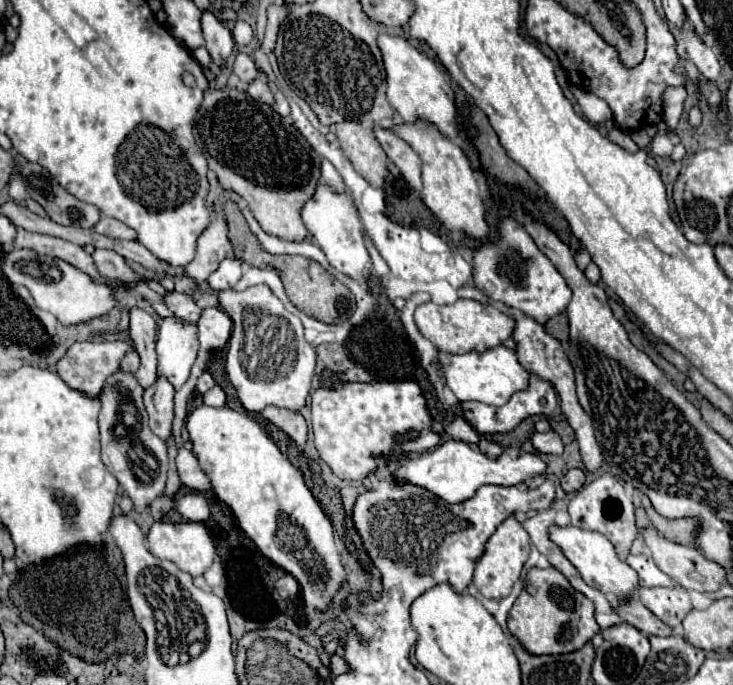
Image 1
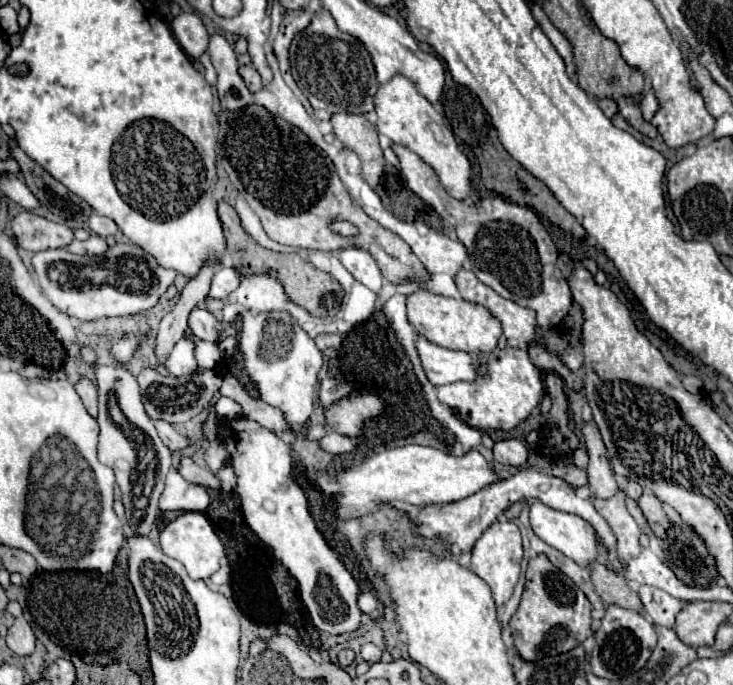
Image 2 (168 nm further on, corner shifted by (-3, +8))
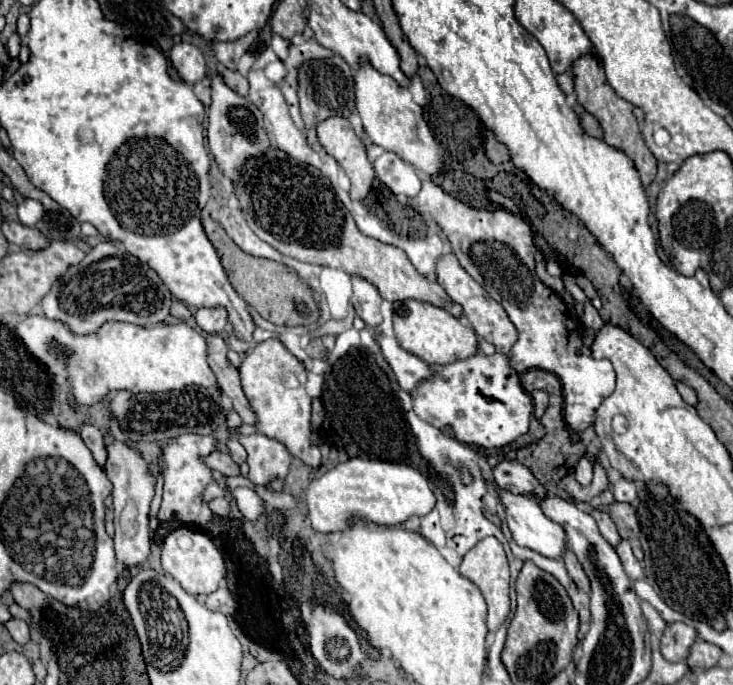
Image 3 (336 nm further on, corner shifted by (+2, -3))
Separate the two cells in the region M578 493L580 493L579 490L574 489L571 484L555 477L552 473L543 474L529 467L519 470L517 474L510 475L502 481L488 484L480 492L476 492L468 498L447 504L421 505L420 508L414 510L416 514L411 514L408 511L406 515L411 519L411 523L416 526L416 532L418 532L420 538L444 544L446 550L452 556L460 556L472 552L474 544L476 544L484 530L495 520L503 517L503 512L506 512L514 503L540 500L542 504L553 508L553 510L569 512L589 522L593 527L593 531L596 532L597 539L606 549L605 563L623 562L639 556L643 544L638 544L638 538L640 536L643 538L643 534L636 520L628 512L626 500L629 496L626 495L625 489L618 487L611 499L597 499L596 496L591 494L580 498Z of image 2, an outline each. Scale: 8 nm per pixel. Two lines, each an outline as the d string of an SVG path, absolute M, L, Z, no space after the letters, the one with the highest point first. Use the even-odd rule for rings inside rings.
M529 467L519 470L517 474L510 475L502 481L488 484L480 492L476 492L476 494L472 494L468 498L447 504L421 505L420 508L414 510L416 514L411 514L408 511L406 515L411 519L411 523L416 526L416 532L418 532L420 538L444 544L446 550L452 556L460 556L461 554L472 552L474 544L476 544L484 530L495 520L503 517L503 512L506 512L514 503L540 500L542 504L553 508L553 510L569 512L589 522L593 527L593 531L596 532L597 539L600 540L601 545L606 549L605 563L615 563L618 561L618 555L615 552L616 539L613 532L608 527L604 517L600 516L600 513L596 511L595 505L591 503L591 500L586 496L580 498L578 493L580 493L579 490L574 489L571 484L555 477L552 473L543 474Z
M618 487L611 499L597 499L591 494L587 497L595 505L600 516L604 517L615 536L615 552L618 555L618 561L623 562L639 556L643 544L638 544L638 538L640 536L643 538L643 534L636 520L628 512L626 500L629 496L626 495L625 489Z

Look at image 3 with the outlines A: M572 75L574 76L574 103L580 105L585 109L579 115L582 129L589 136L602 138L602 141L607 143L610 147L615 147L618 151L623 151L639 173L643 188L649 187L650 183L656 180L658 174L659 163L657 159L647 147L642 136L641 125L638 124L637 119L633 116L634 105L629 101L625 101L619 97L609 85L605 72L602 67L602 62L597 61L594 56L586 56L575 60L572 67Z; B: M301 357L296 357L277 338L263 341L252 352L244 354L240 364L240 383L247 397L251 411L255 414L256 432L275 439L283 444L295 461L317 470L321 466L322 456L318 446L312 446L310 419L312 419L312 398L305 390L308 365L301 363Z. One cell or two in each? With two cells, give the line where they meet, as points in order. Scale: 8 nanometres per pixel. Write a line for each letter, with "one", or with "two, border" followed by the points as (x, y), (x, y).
A: two, border (584, 111), (596, 118), (601, 130), (601, 136)
B: one

